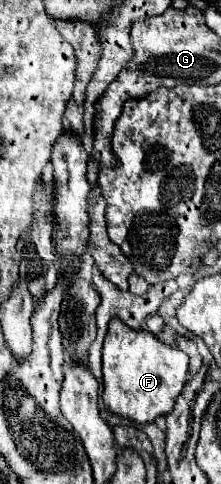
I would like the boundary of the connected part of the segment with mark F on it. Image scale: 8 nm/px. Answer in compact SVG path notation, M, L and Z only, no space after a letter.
M112 319L102 347L102 375L102 401L110 413L136 423L152 423L158 415L168 415L174 409L176 397L188 379L188 357L180 349L160 343L152 333L134 331Z

